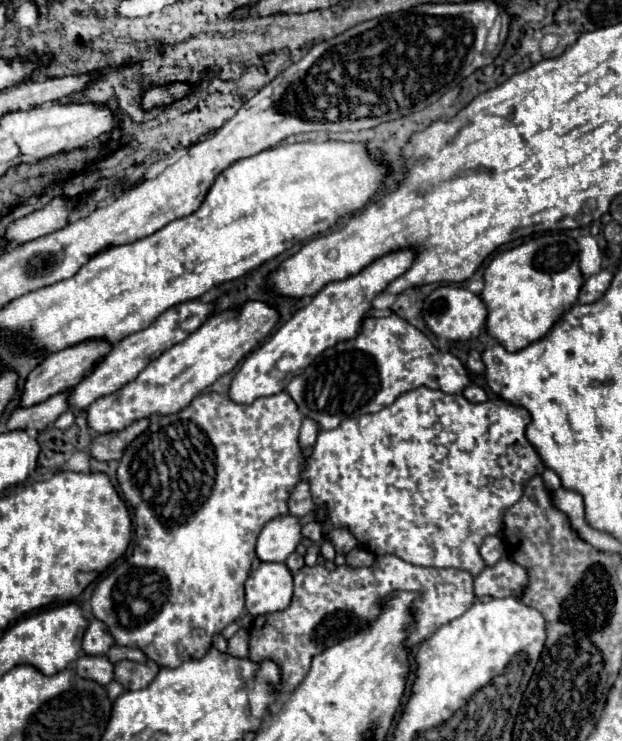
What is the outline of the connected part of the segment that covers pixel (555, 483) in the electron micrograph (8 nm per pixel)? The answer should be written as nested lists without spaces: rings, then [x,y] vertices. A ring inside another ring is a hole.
[[[546,468],[544,472],[542,472],[542,478],[544,478],[544,484],[546,484],[546,488],[548,490],[558,490],[562,484],[560,484],[560,478],[558,478],[558,474],[554,472],[554,470],[550,470],[550,468]]]

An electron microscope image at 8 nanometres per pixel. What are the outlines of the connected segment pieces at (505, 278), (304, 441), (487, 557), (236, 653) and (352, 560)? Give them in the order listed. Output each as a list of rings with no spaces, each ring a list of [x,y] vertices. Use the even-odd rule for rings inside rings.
[[[564,232],[532,236],[520,246],[494,256],[486,268],[484,284],[480,296],[488,308],[488,332],[508,352],[526,348],[544,338],[554,322],[578,300],[584,284],[584,274],[578,264],[578,244]]]
[[[304,418],[302,428],[300,428],[300,448],[302,448],[304,460],[310,458],[312,446],[314,446],[314,442],[316,442],[316,436],[318,436],[318,424],[316,424],[314,420]]]
[[[488,536],[480,547],[480,554],[486,566],[493,566],[505,554],[504,543],[499,536]]]
[[[240,628],[228,640],[228,654],[234,658],[246,658],[248,656],[248,630],[246,628]]]
[[[365,548],[361,550],[354,550],[351,554],[346,555],[346,564],[352,567],[370,566],[372,564],[375,555],[372,552],[367,551]]]

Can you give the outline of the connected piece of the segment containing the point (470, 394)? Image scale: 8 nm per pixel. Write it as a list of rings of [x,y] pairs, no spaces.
[[[470,384],[466,390],[464,390],[464,398],[470,400],[470,402],[486,402],[486,392],[476,386],[476,384]]]

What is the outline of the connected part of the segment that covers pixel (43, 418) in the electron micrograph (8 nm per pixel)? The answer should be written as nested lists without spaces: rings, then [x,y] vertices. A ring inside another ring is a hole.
[[[64,390],[60,394],[54,394],[50,396],[48,400],[40,402],[40,404],[34,404],[30,408],[18,408],[12,412],[10,420],[8,420],[8,430],[28,430],[28,428],[34,428],[34,430],[44,430],[48,426],[52,426],[56,422],[56,418],[60,414],[64,414],[68,408],[70,408],[70,398],[72,390]]]

